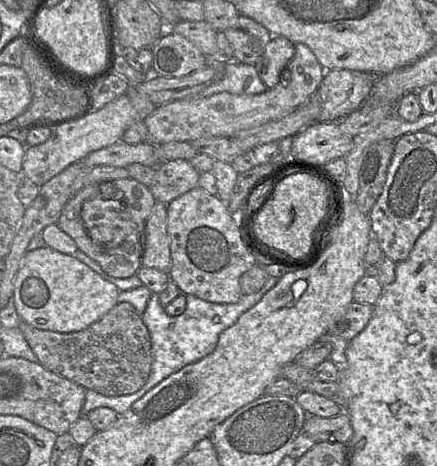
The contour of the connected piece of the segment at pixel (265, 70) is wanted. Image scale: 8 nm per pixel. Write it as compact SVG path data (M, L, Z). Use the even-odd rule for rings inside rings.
M273 36L272 39L268 42L264 49L264 52L254 64L259 77L268 89L273 88L279 83L279 81L281 80L281 74L283 74L283 72L287 73L287 71L291 70L288 68L288 64L292 60L294 53L295 44L286 37Z

